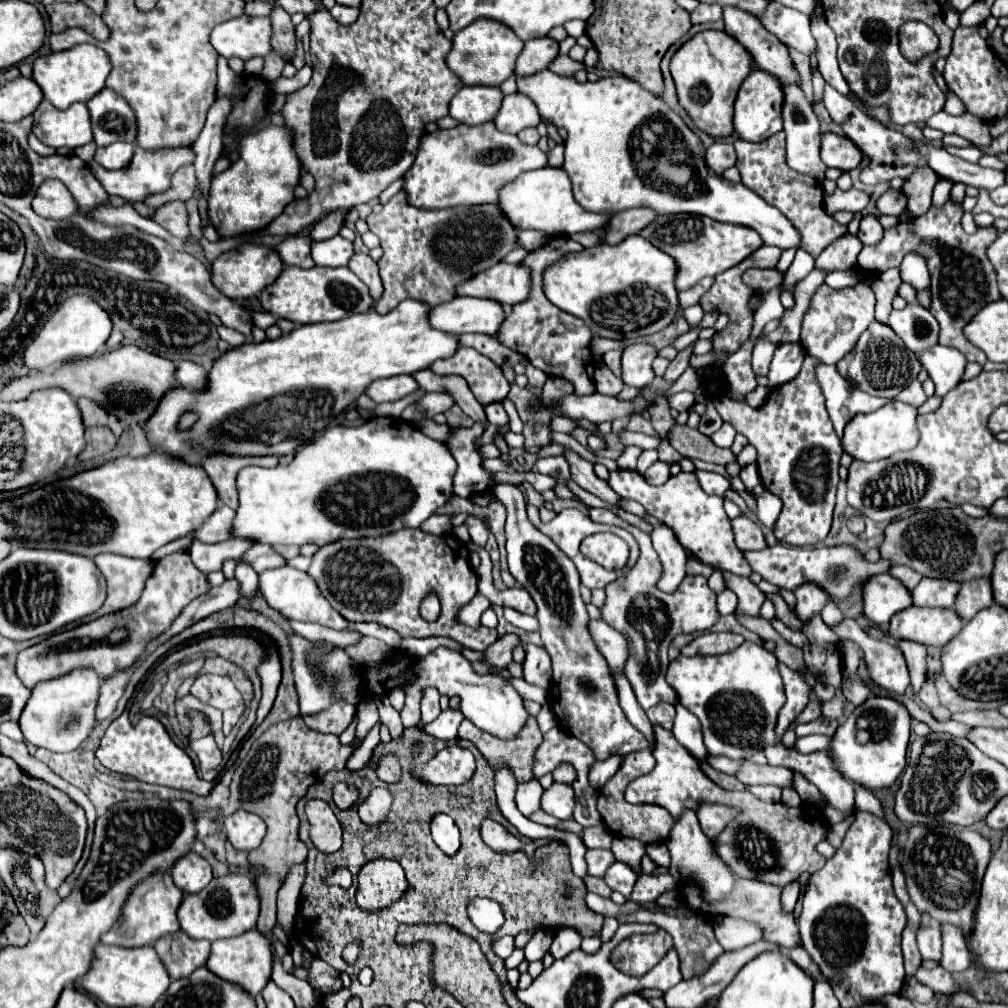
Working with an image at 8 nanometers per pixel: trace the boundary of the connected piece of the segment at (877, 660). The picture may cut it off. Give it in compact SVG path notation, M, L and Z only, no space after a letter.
M842 619L838 625L832 625L830 629L836 635L846 635L846 639L852 639L860 645L860 649L864 651L868 675L876 685L896 695L902 695L906 691L906 687L910 685L910 677L904 655L900 653L898 645L890 641L870 639L854 619Z

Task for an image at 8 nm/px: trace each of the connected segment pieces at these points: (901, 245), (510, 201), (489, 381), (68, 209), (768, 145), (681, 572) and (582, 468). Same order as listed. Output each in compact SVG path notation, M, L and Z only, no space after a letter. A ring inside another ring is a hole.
M948 201L940 209L930 207L928 213L916 217L912 225L898 223L896 227L884 231L880 243L866 245L858 255L858 267L870 275L880 275L890 268L899 267L908 253L920 253L928 261L928 271L932 277L930 313L940 323L940 345L956 347L966 355L968 361L976 361L984 365L986 355L982 349L976 349L976 345L972 345L964 337L964 325L968 325L968 321L982 307L1000 299L996 273L986 257L986 247L992 243L992 231L996 231L996 227L994 225L978 227L974 235L968 235L962 229L960 219L962 219L962 207L952 201ZM944 245L950 249L944 249Z
M554 167L526 171L508 185L500 187L498 205L504 217L508 217L512 225L516 225L516 229L536 229L536 231L544 231L546 235L568 237L578 231L598 231L608 221L608 217L604 215L582 209L572 197L568 173L564 173L564 169L554 169Z
M459 346L454 357L436 361L432 365L432 371L438 375L456 373L464 377L470 385L470 391L482 405L488 405L494 399L502 397L508 385L500 367L492 359L471 347Z
M48 179L38 187L36 197L32 201L32 209L40 217L62 221L76 215L76 201L72 201L72 195L68 193L64 183Z
M780 131L760 143L748 143L738 139L734 147L738 153L736 167L742 175L742 183L754 193L758 193L766 203L780 209L788 221L792 221L792 225L800 233L800 247L804 251L808 251L812 257L818 257L826 245L830 245L832 241L846 233L846 227L838 225L824 209L822 183L808 175L800 175L786 165L785 133Z
M666 525L654 527L652 543L662 563L662 575L658 579L658 589L664 593L672 593L678 589L682 579L686 577L686 553L682 545L676 541L676 535Z
M564 447L564 457L566 457L566 461L570 463L570 477L574 477L574 481L576 481L582 489L586 489L586 491L590 491L592 495L600 497L600 499L606 501L608 505L622 509L622 507L620 507L622 497L616 497L616 493L612 493L612 489L608 489L608 481L596 477L592 463L588 463L586 459L582 459L582 457L580 457L574 449L570 449L570 447Z

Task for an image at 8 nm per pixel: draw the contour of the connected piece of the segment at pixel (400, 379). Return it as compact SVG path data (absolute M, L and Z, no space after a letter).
M396 375L396 377L378 379L370 383L366 389L366 395L376 403L384 403L384 401L402 399L416 389L418 389L418 383L410 375Z

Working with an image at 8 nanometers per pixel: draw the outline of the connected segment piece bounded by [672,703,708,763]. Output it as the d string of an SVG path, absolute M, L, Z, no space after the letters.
M676 703L676 719L674 719L672 733L674 733L676 741L692 753L692 757L696 757L700 763L706 761L708 749L702 741L700 721L696 719L696 715L692 715L688 709L684 709L680 703Z

